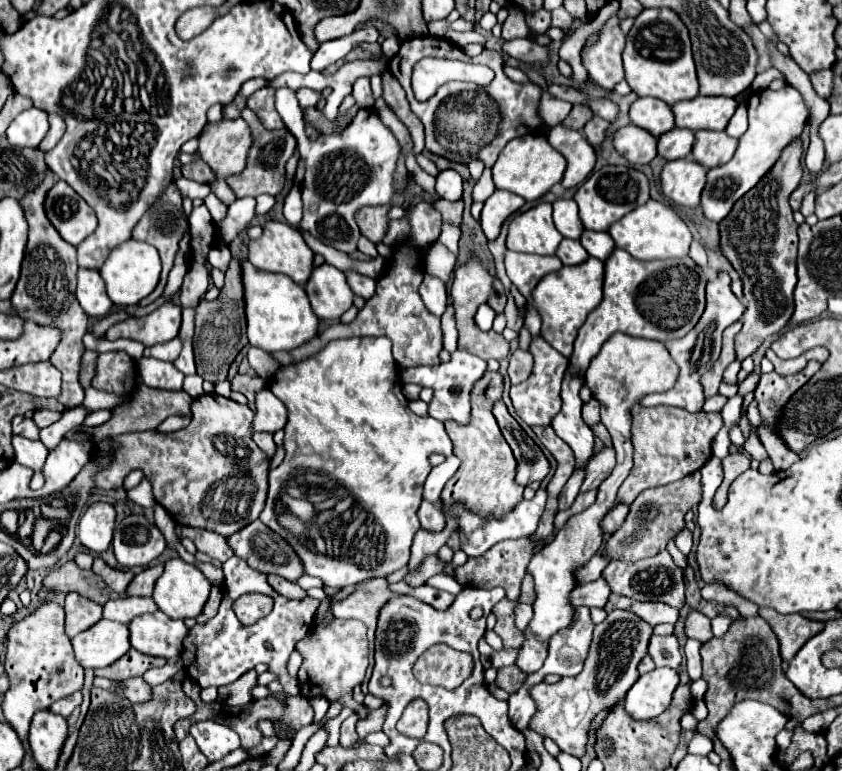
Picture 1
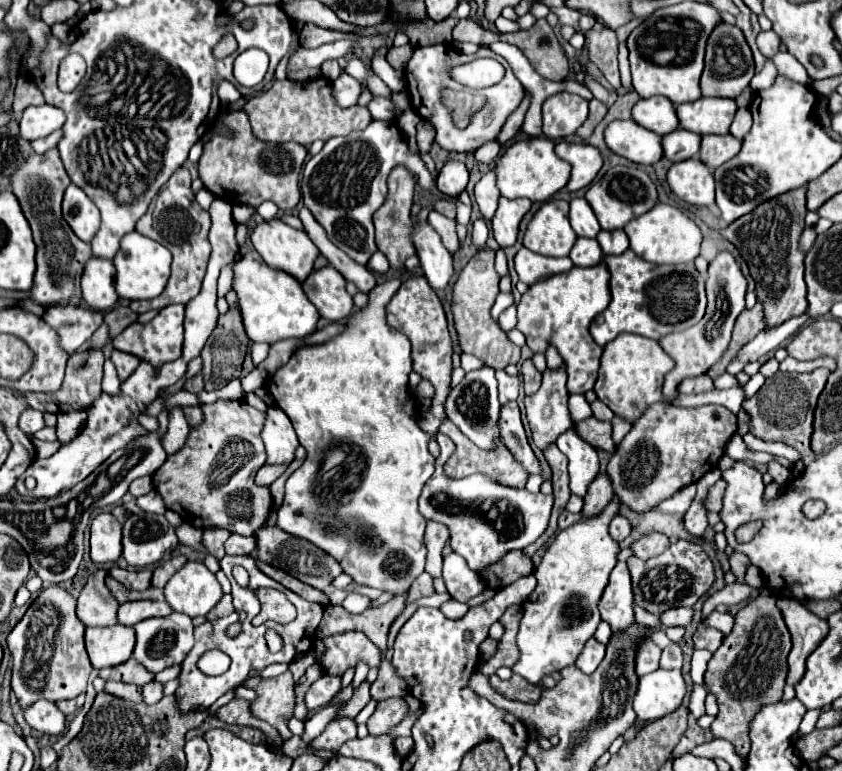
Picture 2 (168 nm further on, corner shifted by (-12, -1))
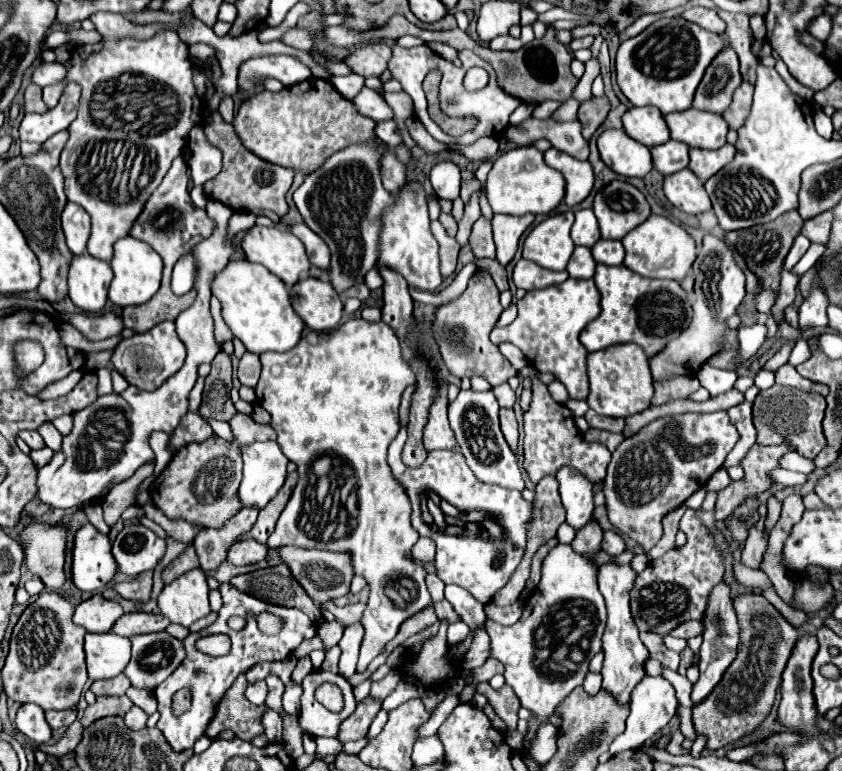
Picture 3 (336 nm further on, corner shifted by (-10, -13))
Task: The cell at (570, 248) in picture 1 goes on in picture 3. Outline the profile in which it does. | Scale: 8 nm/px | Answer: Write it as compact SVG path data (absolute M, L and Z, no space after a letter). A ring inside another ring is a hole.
M576 246L574 248L574 254L566 266L568 274L572 278L592 278L594 276L594 268L596 268L596 262L592 258L592 252L590 248L586 246Z

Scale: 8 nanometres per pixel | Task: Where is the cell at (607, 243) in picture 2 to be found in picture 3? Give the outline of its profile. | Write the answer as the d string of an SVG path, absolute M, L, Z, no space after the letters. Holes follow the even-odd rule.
M598 240L598 244L592 246L592 256L598 264L618 266L624 260L624 248L620 240Z

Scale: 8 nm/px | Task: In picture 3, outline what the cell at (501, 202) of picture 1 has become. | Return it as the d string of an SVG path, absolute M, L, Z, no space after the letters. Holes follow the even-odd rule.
M494 214L492 230L494 230L494 244L496 244L496 260L502 266L506 266L514 258L520 236L532 222L534 222L532 214L524 214L524 216Z

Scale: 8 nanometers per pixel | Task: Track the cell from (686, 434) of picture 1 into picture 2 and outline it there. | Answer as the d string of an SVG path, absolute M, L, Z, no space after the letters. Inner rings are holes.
M662 402L652 404L634 422L608 464L614 492L634 512L650 512L660 500L670 498L680 488L698 482L706 472L716 468L734 432L736 416L724 406L676 408Z

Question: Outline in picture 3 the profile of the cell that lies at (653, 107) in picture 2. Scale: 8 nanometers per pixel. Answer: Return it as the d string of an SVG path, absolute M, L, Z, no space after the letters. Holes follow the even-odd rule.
M652 106L630 108L622 116L622 122L624 122L624 132L648 148L660 146L670 140L668 126L658 108Z

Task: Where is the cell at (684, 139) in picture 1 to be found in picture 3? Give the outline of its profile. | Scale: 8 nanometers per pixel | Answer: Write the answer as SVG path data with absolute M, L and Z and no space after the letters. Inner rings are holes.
M668 140L660 146L654 146L650 148L650 152L652 152L654 168L664 176L674 174L676 170L682 170L688 166L688 146L676 140Z

